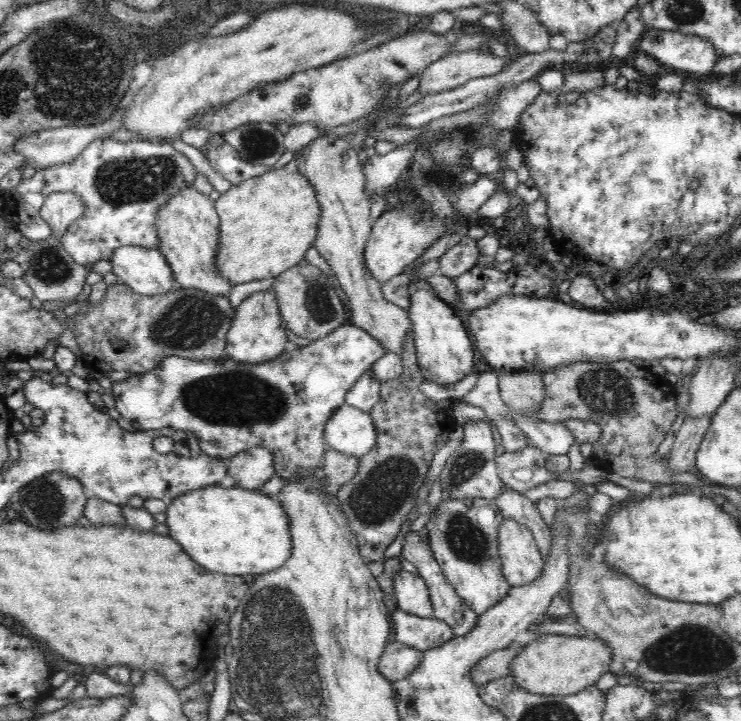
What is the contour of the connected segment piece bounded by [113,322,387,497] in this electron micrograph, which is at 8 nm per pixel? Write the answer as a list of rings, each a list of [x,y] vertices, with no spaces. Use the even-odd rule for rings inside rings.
[[[349,322],[348,324],[338,326],[336,330],[328,334],[325,338],[310,342],[308,346],[292,349],[290,352],[286,350],[284,354],[280,354],[274,361],[256,365],[234,362],[226,358],[226,356],[216,360],[204,360],[202,362],[196,362],[188,358],[179,358],[178,356],[168,356],[168,358],[164,358],[161,364],[154,368],[154,370],[132,375],[128,380],[117,384],[113,392],[116,399],[115,408],[120,412],[123,418],[131,422],[133,426],[140,431],[173,428],[194,433],[194,435],[200,439],[200,449],[205,454],[217,458],[218,460],[230,460],[232,457],[236,456],[236,454],[250,450],[250,448],[256,448],[256,446],[266,448],[274,456],[275,472],[284,478],[284,480],[293,481],[300,475],[304,475],[306,481],[312,481],[314,487],[316,485],[318,485],[318,487],[324,487],[326,493],[328,493],[330,497],[333,497],[336,495],[336,492],[333,492],[333,490],[327,486],[326,481],[317,480],[317,478],[311,480],[311,474],[320,470],[318,466],[320,466],[320,462],[324,458],[324,454],[326,454],[327,447],[324,440],[324,428],[328,419],[345,403],[346,394],[352,390],[352,386],[360,380],[360,376],[364,376],[366,371],[372,368],[373,364],[386,354],[384,346],[381,346],[380,342],[377,342],[366,330],[362,330],[358,326],[351,326]]]

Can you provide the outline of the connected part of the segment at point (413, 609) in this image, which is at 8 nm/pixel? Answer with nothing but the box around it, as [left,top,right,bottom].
[394,570,435,618]

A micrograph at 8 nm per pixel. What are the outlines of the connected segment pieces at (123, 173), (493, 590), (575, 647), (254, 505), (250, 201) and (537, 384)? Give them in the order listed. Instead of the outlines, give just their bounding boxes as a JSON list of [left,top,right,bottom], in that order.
[[3,137,196,265],[426,496,511,615],[510,634,612,696],[165,484,292,575],[215,157,320,285],[497,369,546,416]]

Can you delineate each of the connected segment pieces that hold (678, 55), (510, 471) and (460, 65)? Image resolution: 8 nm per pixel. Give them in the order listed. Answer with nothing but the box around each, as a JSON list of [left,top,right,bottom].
[[639,28,720,77],[496,444,558,493],[419,50,506,96]]

